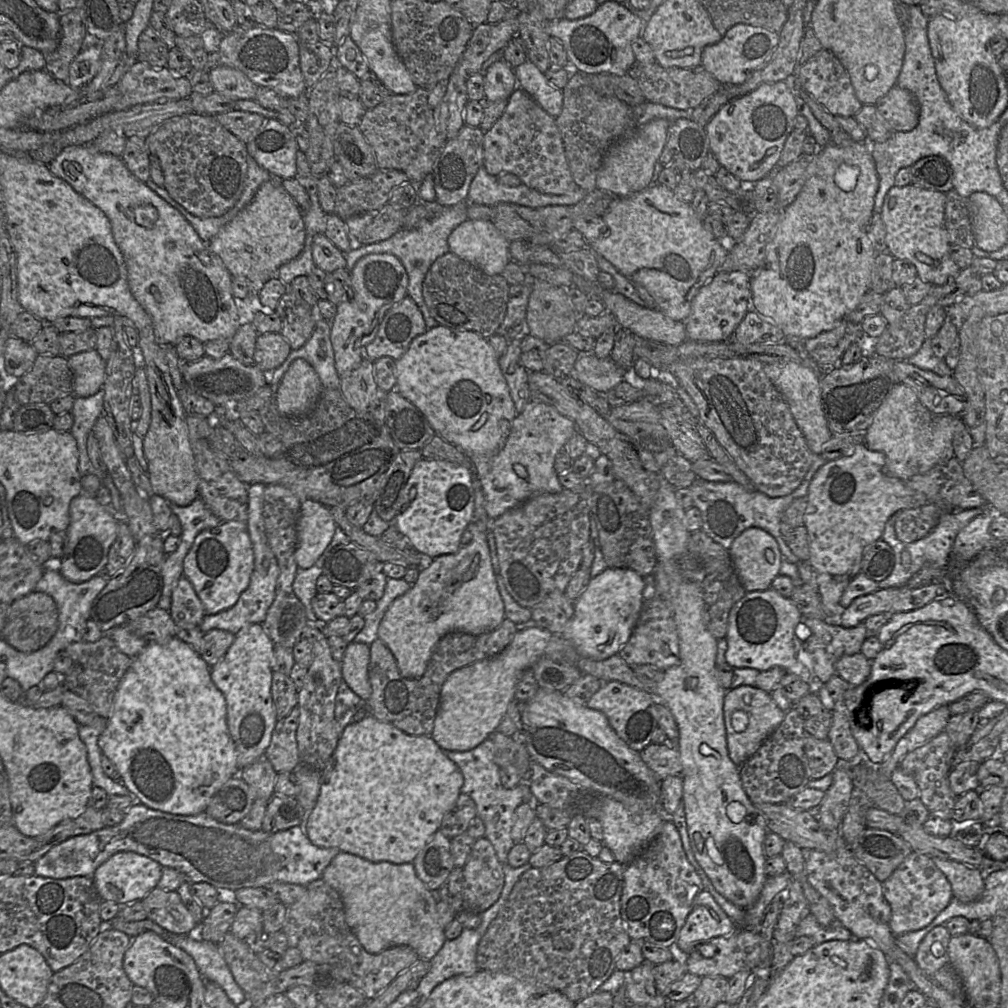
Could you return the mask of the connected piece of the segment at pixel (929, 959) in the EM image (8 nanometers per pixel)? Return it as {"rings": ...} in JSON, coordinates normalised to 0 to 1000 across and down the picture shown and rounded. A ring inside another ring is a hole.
{"rings":[[[938,917],[929,919],[914,934],[907,948],[911,958],[922,968],[941,955],[943,927]]]}

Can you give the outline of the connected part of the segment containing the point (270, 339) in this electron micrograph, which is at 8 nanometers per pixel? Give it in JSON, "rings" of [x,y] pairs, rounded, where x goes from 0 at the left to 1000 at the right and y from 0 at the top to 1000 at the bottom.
{"rings":[[[278,329],[256,331],[253,340],[252,362],[266,372],[280,362],[289,344]]]}

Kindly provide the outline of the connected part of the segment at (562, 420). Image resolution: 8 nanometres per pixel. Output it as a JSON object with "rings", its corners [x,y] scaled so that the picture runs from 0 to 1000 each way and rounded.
{"rings":[[[527,397],[507,419],[506,430],[495,447],[490,451],[463,451],[468,459],[469,470],[477,480],[481,493],[481,506],[485,515],[496,513],[503,506],[518,500],[530,491],[557,488],[560,484],[555,479],[554,470],[550,466],[550,458],[552,452],[559,447],[562,438],[571,429],[573,426],[570,420],[556,411],[551,404]]]}

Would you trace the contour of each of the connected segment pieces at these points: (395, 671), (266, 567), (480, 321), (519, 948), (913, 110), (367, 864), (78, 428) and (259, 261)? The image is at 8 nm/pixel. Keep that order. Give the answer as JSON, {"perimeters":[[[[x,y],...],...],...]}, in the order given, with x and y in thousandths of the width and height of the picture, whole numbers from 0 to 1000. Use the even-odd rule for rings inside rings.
{"perimeters":[[[[501,613],[495,622],[476,630],[459,627],[444,628],[435,636],[421,669],[414,674],[404,674],[398,670],[389,647],[374,633],[366,640],[365,672],[368,689],[363,695],[365,708],[406,729],[428,729],[437,687],[443,672],[451,665],[495,649],[507,638],[513,625],[514,621]]],[[[260,479],[246,481],[247,497],[245,525],[252,547],[252,563],[249,569],[248,578],[230,602],[215,609],[203,610],[197,621],[201,628],[204,628],[210,624],[219,624],[234,629],[244,620],[260,619],[263,615],[267,602],[272,596],[274,577],[277,571],[277,562],[266,539],[260,512],[261,490],[263,483],[264,481]]],[[[444,250],[435,255],[424,269],[419,291],[426,311],[436,322],[450,327],[470,328],[484,336],[498,321],[505,294],[505,282],[496,273],[483,273],[472,264]]],[[[577,841],[565,848],[559,849],[556,853],[542,859],[536,861],[527,860],[513,873],[494,908],[487,915],[482,926],[477,931],[472,946],[472,954],[475,962],[498,964],[527,976],[541,977],[557,984],[569,995],[573,995],[592,983],[608,965],[613,947],[626,934],[624,928],[619,922],[619,916],[616,910],[616,888],[619,879],[619,860],[619,858],[611,854],[608,856],[600,856],[594,853],[593,850],[586,850],[582,845],[577,843]],[[550,932],[563,933],[566,936],[566,940],[551,940],[549,936]]],[[[890,84],[868,104],[886,130],[904,130],[912,121],[913,109],[910,99],[901,89]]],[[[338,844],[320,864],[319,872],[337,887],[343,916],[364,944],[375,946],[388,939],[406,938],[413,943],[417,951],[428,952],[441,936],[440,922],[434,911],[435,891],[432,891],[431,885],[414,869],[410,856],[373,856]]],[[[101,385],[91,393],[74,394],[69,408],[73,417],[69,430],[75,436],[78,448],[77,465],[80,472],[89,469],[91,465],[85,438],[96,415],[102,410],[102,396],[103,387]]],[[[278,177],[260,182],[250,199],[207,240],[230,275],[242,274],[248,281],[264,281],[280,263],[295,255],[303,240],[300,210],[280,186]]]]}

